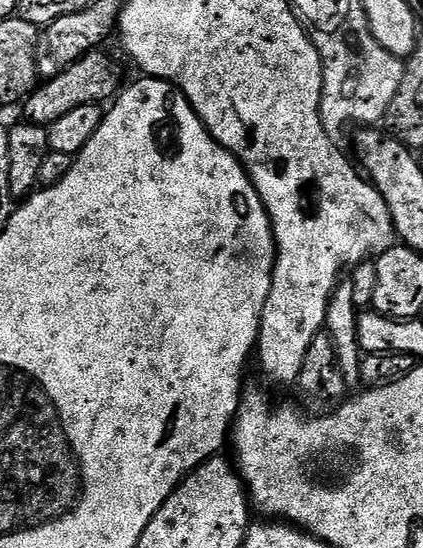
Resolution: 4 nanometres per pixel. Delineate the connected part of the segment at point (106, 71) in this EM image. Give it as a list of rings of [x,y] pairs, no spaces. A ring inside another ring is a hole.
[[[93,51],[56,76],[37,84],[35,91],[22,102],[23,116],[35,125],[47,127],[54,123],[54,119],[62,119],[62,115],[74,111],[74,107],[104,103],[104,100],[107,102],[115,98],[117,93],[118,84],[116,85],[116,73],[112,70],[111,59],[104,54],[104,51]]]

